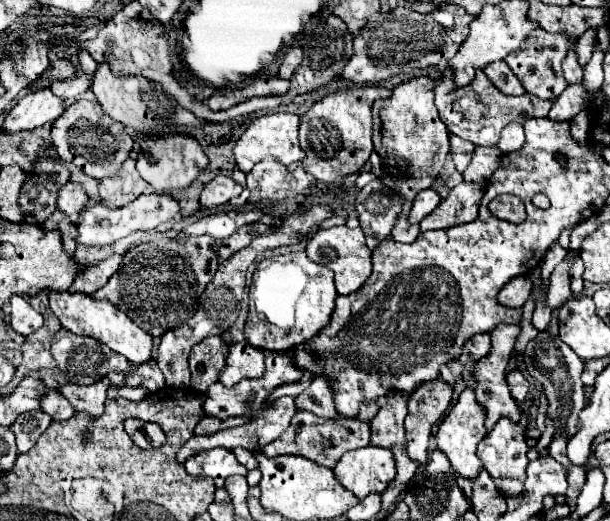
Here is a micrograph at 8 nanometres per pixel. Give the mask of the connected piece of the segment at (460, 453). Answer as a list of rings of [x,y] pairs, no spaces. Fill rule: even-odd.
[[[467,387],[459,395],[459,399],[453,405],[453,409],[449,411],[449,415],[439,425],[439,431],[437,431],[437,449],[441,449],[449,457],[455,473],[459,473],[461,477],[475,479],[477,473],[483,469],[483,463],[479,463],[479,457],[475,455],[475,447],[487,435],[485,419],[487,419],[487,409],[483,405],[479,405],[479,401],[475,399],[475,389]]]

